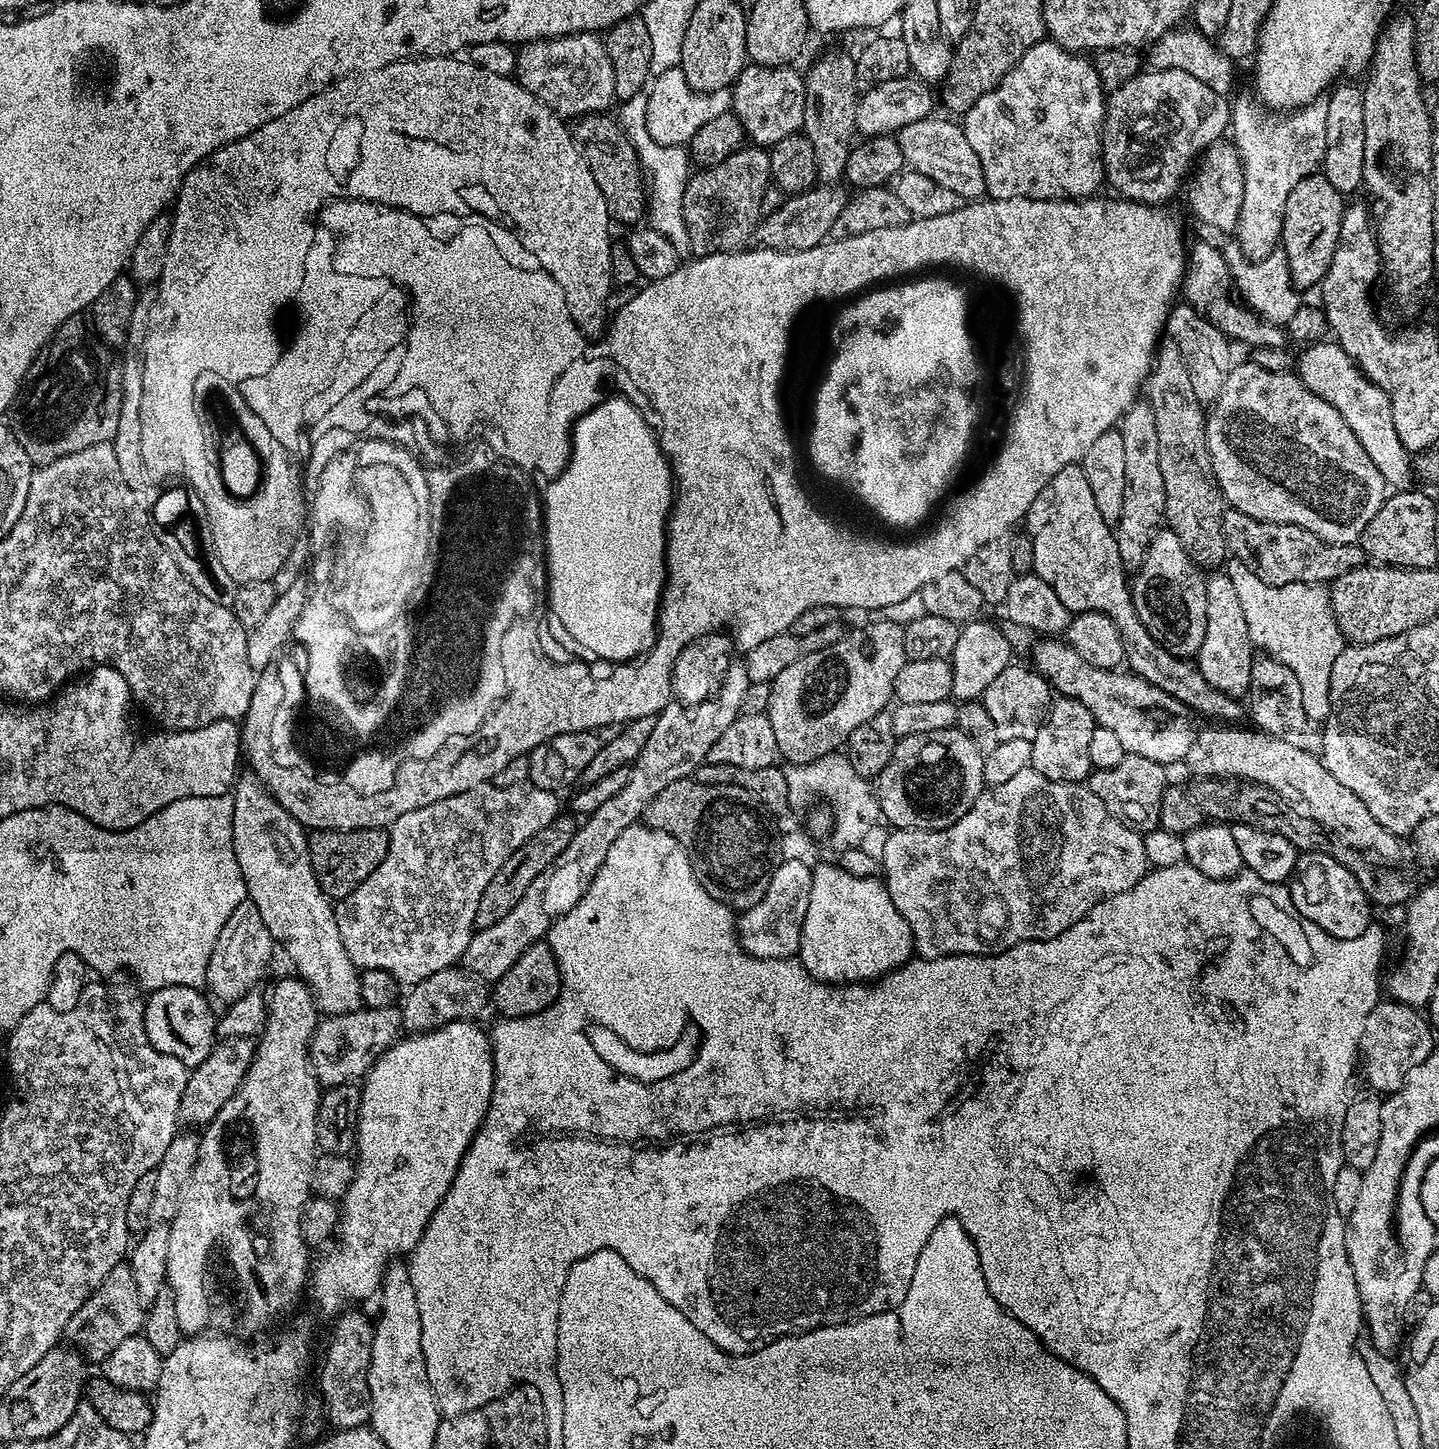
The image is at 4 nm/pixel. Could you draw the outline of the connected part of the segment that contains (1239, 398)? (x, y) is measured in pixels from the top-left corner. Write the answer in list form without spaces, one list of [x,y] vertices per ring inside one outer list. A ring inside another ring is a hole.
[[[1251,362],[1239,364],[1229,368],[1226,382],[1222,382],[1222,390],[1218,394],[1218,398],[1212,401],[1210,411],[1204,421],[1206,446],[1210,450],[1210,462],[1216,475],[1216,485],[1220,487],[1227,507],[1246,514],[1250,518],[1258,518],[1262,522],[1302,526],[1331,544],[1357,543],[1362,530],[1366,530],[1366,522],[1370,522],[1370,518],[1374,518],[1374,514],[1378,514],[1378,510],[1384,505],[1386,499],[1386,485],[1382,474],[1378,474],[1378,466],[1374,466],[1374,462],[1370,462],[1370,454],[1366,454],[1366,450],[1362,450],[1362,442],[1358,442],[1358,438],[1354,438],[1354,430],[1350,430],[1350,426],[1346,426],[1346,418],[1342,418],[1342,414],[1338,414],[1338,410],[1334,410],[1334,406],[1330,406],[1330,402],[1323,400],[1317,392],[1311,392],[1301,382],[1295,371],[1275,372],[1263,369],[1262,366]]]

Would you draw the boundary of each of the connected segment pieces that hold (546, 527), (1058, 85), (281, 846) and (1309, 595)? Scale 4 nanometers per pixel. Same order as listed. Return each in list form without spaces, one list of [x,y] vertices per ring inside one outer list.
[[[609,395],[601,400],[600,404],[594,406],[588,412],[585,412],[575,424],[572,425],[572,452],[568,455],[568,461],[559,476],[551,481],[552,484],[545,492],[542,492],[542,556],[548,559],[548,604],[552,607],[550,610],[552,616],[566,625],[568,632],[572,632],[572,636],[576,636],[576,640],[580,640],[580,644],[588,644],[588,648],[593,648],[594,651],[600,652],[601,656],[625,656],[625,658],[635,659],[645,653],[645,645],[652,645],[656,641],[656,618],[660,611],[660,598],[664,590],[664,578],[666,569],[664,567],[664,546],[666,543],[666,529],[668,527],[668,518],[672,501],[674,499],[674,481],[672,479],[672,470],[669,461],[666,459],[663,452],[660,450],[659,443],[654,435],[653,429],[650,427],[645,413],[631,399],[623,400],[620,396]]]
[[[1045,38],[1040,40],[1002,78],[1002,82],[994,90],[982,94],[970,110],[963,113],[962,127],[966,134],[966,142],[970,142],[970,147],[974,149],[974,154],[978,154],[978,162],[982,166],[984,175],[984,190],[991,199],[1044,199],[1044,200],[1082,200],[1092,198],[1097,195],[1096,187],[1105,183],[1104,159],[1100,149],[1100,131],[1104,125],[1104,105],[1106,103],[1106,93],[1104,83],[1100,81],[1100,76],[1096,73],[1095,63],[1091,59],[1087,60],[1087,55],[1068,52],[1060,44],[1055,44],[1052,39]]]
[[[251,770],[245,772],[245,776],[243,773],[235,781],[234,791],[231,793],[234,802],[232,841],[238,866],[242,870],[242,878],[248,887],[248,899],[254,902],[254,906],[258,906],[258,914],[262,914],[262,922],[266,922],[273,941],[277,945],[284,944],[285,954],[296,963],[296,968],[300,971],[297,972],[299,979],[312,991],[316,1007],[321,1013],[336,1016],[359,1009],[362,1004],[360,996],[362,972],[346,952],[346,946],[342,946],[342,934],[338,934],[333,901],[318,886],[318,878],[314,878],[308,849],[309,833],[276,801],[255,772]]]
[[[1235,558],[1227,561],[1226,571],[1230,582],[1234,582],[1238,602],[1242,602],[1242,614],[1246,614],[1246,626],[1253,645],[1261,653],[1285,664],[1296,675],[1298,686],[1302,686],[1302,702],[1309,718],[1314,722],[1327,720],[1330,670],[1338,654],[1346,647],[1344,635],[1338,630],[1332,613],[1328,592],[1318,584],[1270,586]]]

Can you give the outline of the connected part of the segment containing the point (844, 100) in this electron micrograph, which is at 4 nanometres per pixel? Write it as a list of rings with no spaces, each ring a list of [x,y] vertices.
[[[824,52],[812,64],[812,69],[804,76],[806,110],[802,135],[810,142],[814,150],[816,179],[820,184],[834,184],[843,177],[846,170],[846,158],[854,143],[856,130],[856,101],[858,89],[853,53]]]

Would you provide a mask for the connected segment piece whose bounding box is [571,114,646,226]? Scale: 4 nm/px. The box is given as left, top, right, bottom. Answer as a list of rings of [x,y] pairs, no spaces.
[[[608,114],[579,117],[571,134],[584,154],[584,161],[590,166],[590,174],[594,174],[596,188],[602,190],[606,198],[609,213],[627,226],[636,226],[646,216],[646,181],[634,146],[624,135],[619,123],[610,117]]]

